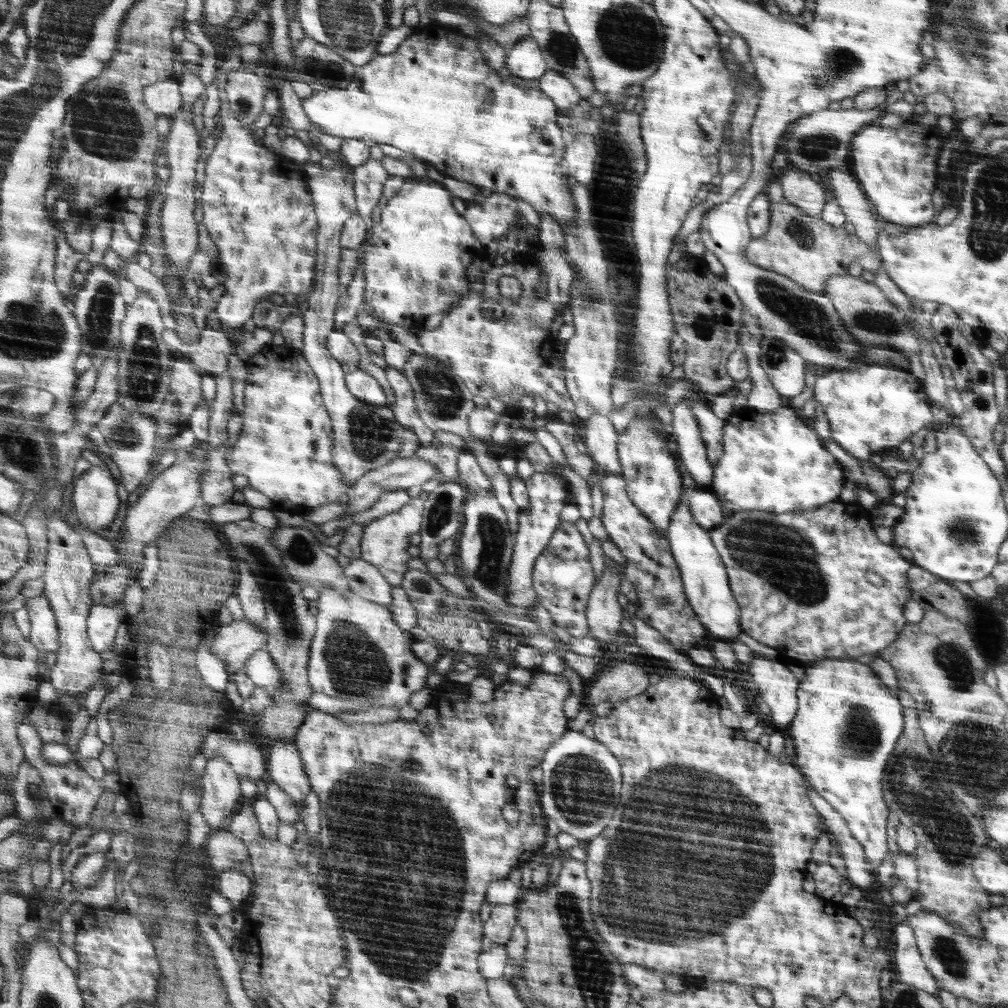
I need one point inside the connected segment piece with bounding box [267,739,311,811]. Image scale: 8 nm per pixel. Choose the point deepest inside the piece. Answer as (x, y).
(285, 766)

